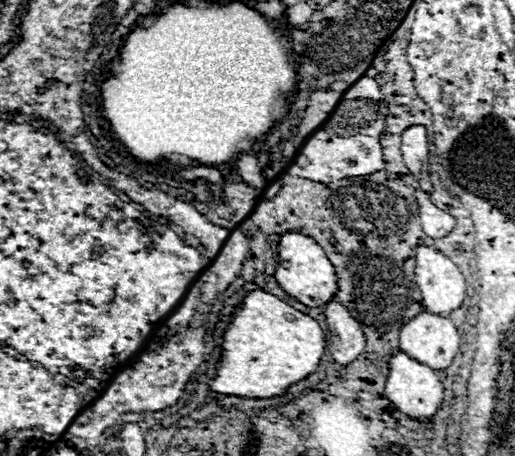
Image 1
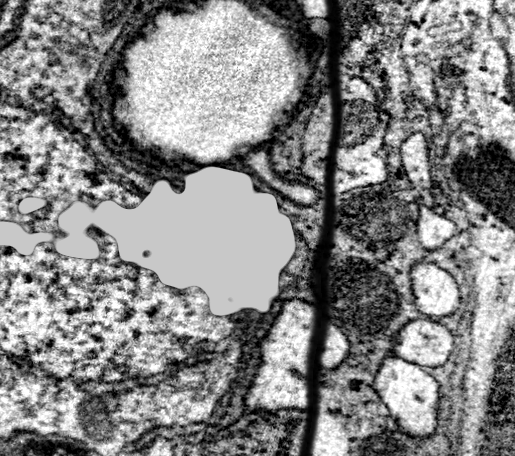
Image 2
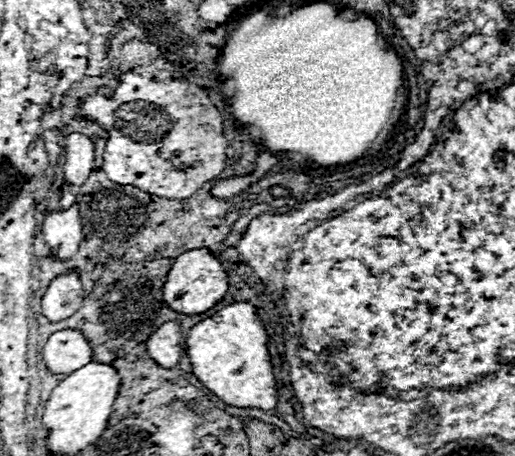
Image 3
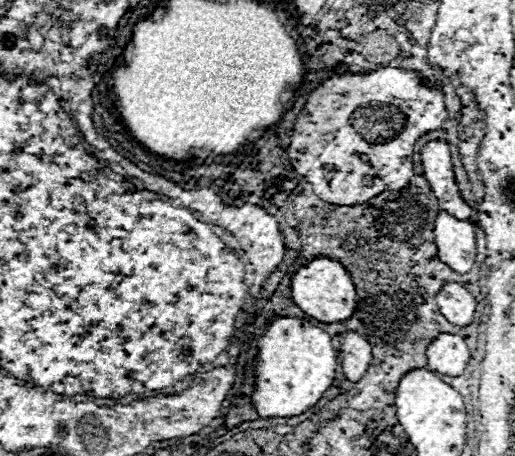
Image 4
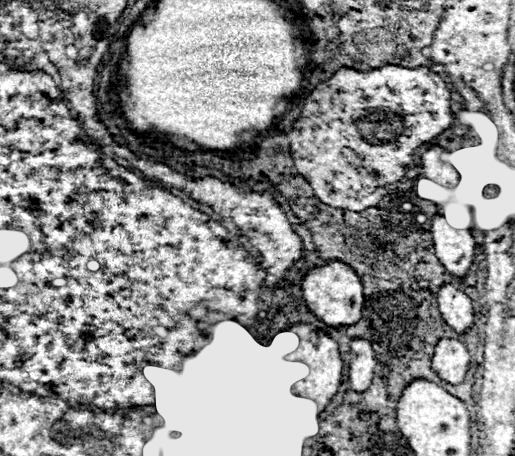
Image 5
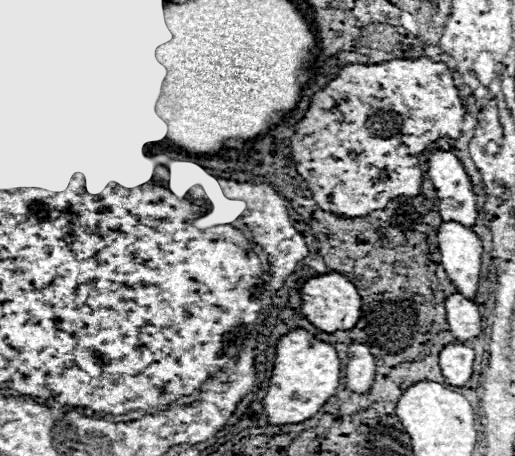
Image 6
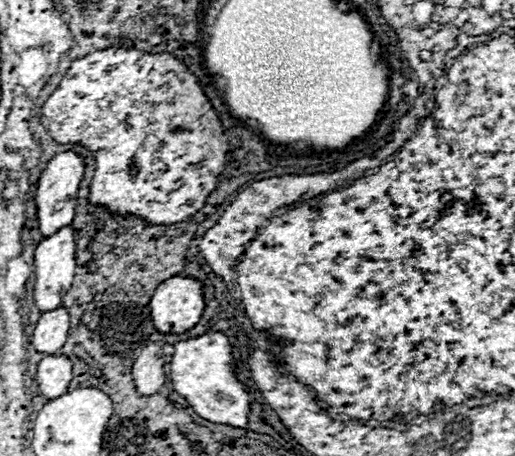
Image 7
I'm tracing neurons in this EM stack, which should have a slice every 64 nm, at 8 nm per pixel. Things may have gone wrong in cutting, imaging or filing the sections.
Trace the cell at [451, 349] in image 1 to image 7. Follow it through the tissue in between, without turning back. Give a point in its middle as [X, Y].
[54, 371]

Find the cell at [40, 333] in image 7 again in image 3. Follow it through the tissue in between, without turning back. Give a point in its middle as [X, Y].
[63, 297]

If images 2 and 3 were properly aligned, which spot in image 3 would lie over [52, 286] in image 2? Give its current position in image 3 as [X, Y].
[471, 287]

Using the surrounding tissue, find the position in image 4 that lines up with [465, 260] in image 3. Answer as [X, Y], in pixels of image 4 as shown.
[51, 258]

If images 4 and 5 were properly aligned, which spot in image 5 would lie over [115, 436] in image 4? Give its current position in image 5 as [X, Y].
[118, 439]

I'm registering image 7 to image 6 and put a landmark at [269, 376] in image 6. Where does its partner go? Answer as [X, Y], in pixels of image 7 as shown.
[246, 375]

